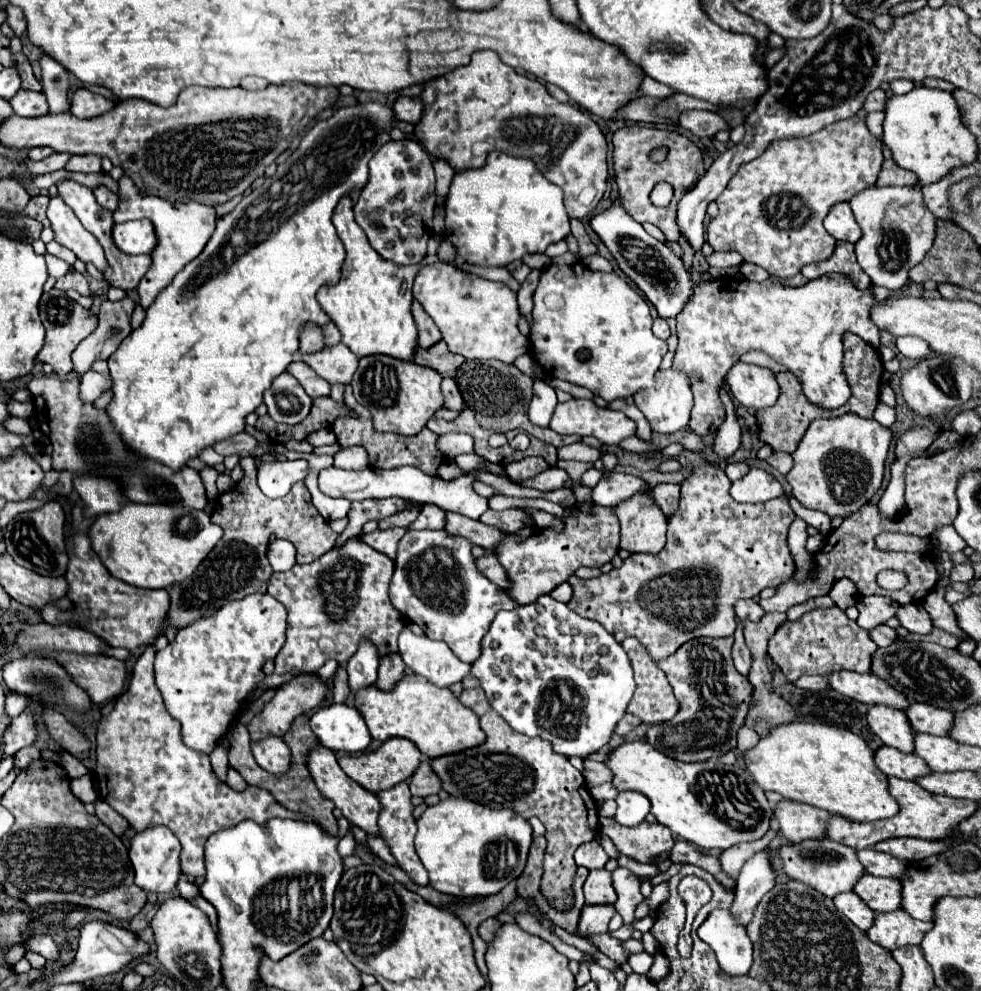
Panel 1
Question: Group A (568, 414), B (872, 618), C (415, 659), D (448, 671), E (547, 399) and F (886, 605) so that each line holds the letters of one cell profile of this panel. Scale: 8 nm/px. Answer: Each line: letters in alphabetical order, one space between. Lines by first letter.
A
B F
C D
E

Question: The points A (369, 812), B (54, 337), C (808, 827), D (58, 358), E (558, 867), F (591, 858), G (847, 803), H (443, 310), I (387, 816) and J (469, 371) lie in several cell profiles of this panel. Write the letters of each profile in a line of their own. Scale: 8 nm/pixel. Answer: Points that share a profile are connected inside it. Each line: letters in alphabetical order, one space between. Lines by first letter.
A
B D
C
E
F
G
H
I
J

